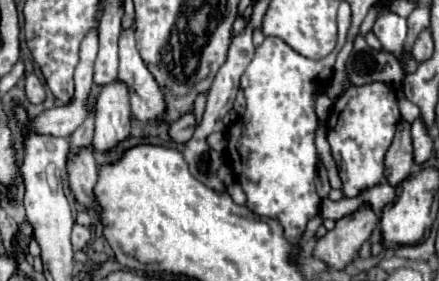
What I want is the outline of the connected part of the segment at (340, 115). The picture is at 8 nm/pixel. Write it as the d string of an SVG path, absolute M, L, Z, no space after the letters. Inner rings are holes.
M384 82L352 86L334 102L330 118L327 120L327 140L332 156L338 164L338 170L340 170L342 190L348 194L348 198L356 198L364 190L368 190L384 180L384 164L382 162L384 162L384 154L392 142L398 120L400 120L400 112L398 112L398 104L396 104L396 94ZM344 140L352 140L360 148L362 162L356 164L354 168L344 168L341 156Z

